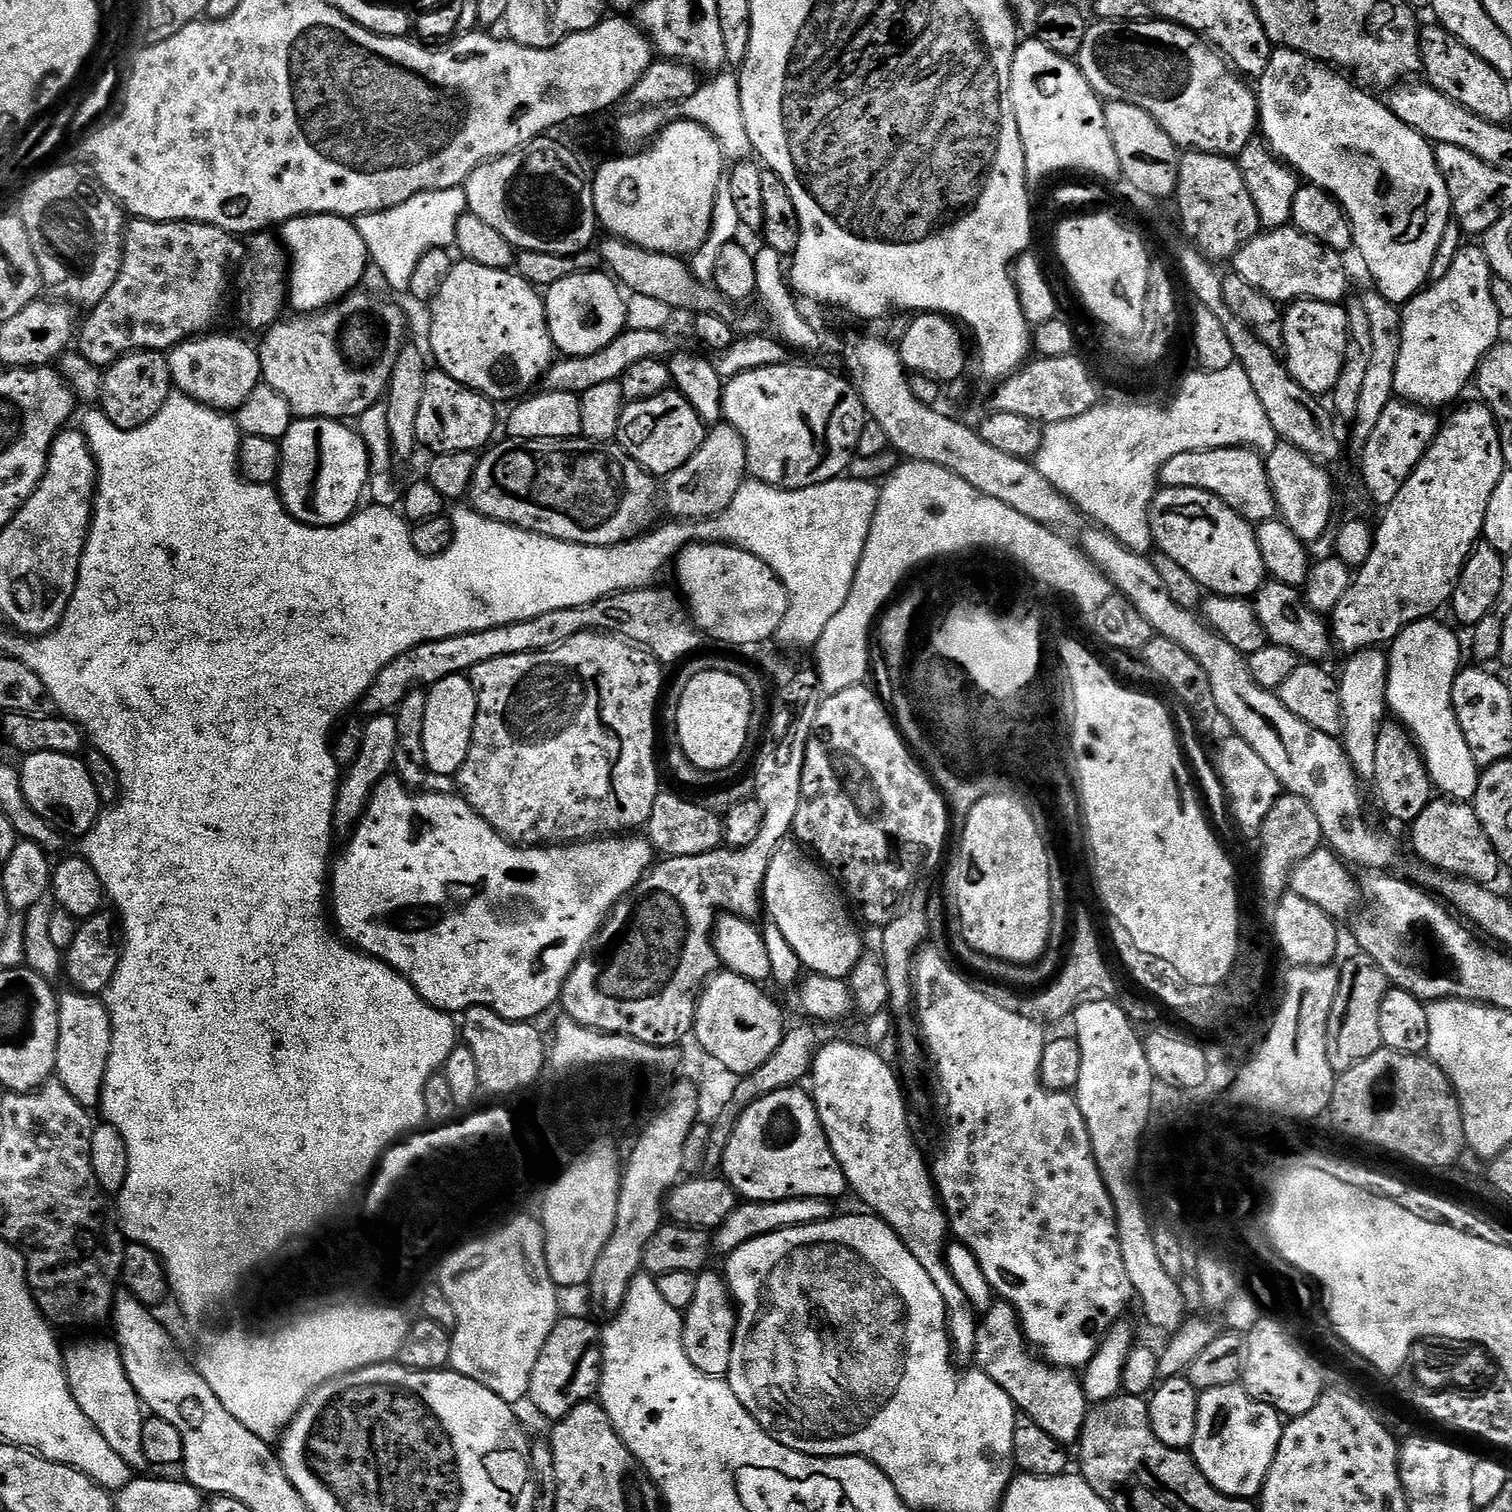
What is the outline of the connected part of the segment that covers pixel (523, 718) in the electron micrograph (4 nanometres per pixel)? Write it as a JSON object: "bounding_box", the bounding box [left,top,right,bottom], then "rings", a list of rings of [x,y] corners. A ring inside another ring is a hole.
{"bounding_box":[454,632,664,846],"rings":[[[579,632],[566,642],[545,652],[510,654],[482,662],[470,673],[476,691],[478,710],[474,718],[474,734],[466,762],[454,777],[459,795],[495,832],[521,846],[552,846],[557,842],[583,842],[593,838],[607,838],[613,834],[628,834],[647,825],[654,810],[654,802],[662,791],[660,776],[656,773],[656,703],[664,672],[659,660],[646,648],[606,632]]]}

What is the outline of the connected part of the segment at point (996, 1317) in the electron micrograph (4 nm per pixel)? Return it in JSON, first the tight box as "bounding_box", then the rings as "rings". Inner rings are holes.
{"bounding_box":[974,1299,1090,1446],"rings":[[[997,1299],[977,1319],[974,1363],[995,1384],[1000,1384],[1017,1409],[1038,1422],[1050,1438],[1065,1446],[1079,1441],[1090,1407],[1081,1377],[1073,1369],[1048,1363],[1033,1351],[1024,1337],[1020,1318],[1008,1301]]]}

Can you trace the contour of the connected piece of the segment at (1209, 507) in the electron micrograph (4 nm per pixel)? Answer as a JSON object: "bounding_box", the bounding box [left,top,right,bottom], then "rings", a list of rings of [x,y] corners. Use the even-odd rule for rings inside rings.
{"bounding_box":[1148,487,1266,598],"rings":[[[1161,487],[1152,498],[1152,506],[1148,510],[1148,525],[1152,528],[1155,547],[1174,558],[1174,562],[1178,562],[1178,566],[1182,566],[1182,570],[1186,570],[1186,574],[1190,574],[1190,578],[1194,578],[1201,589],[1209,593],[1252,598],[1266,582],[1262,550],[1258,550],[1255,527],[1226,502],[1204,488]]]}

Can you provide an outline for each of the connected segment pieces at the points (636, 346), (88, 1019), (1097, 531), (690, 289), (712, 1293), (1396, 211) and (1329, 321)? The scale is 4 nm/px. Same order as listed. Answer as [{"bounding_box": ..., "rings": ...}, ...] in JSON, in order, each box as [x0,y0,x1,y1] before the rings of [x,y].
[{"bounding_box":[545,329,673,395],"rings":[[[625,329],[614,342],[596,354],[563,357],[555,361],[545,376],[545,387],[549,391],[573,392],[579,395],[599,383],[617,381],[635,362],[667,357],[673,351],[667,336],[665,331]]]},{"bounding_box":[55,990,112,1101],"rings":[[[68,990],[65,996],[63,993],[59,1001],[60,1033],[56,1043],[55,1075],[76,1100],[99,1101],[112,1045],[112,1019],[108,1017],[108,1009],[103,999],[75,990]]]},{"bounding_box":[1078,526,1396,870],"rings":[[[1099,526],[1088,527],[1092,528],[1086,529],[1080,540],[1078,539],[1079,547],[1083,548],[1089,560],[1108,577],[1113,589],[1119,595],[1125,596],[1134,606],[1134,610],[1138,610],[1138,614],[1142,614],[1142,618],[1150,622],[1153,633],[1170,638],[1170,642],[1178,642],[1178,646],[1182,646],[1186,654],[1194,654],[1194,658],[1198,658],[1202,670],[1206,670],[1206,678],[1210,678],[1217,713],[1221,717],[1225,716],[1232,727],[1231,731],[1250,742],[1254,751],[1266,761],[1266,766],[1270,766],[1270,770],[1278,774],[1278,782],[1285,793],[1306,798],[1306,802],[1314,806],[1314,814],[1318,814],[1318,826],[1322,826],[1327,847],[1349,865],[1361,864],[1359,867],[1364,870],[1391,869],[1391,864],[1396,860],[1396,844],[1364,817],[1364,796],[1360,793],[1362,781],[1350,758],[1344,753],[1343,743],[1337,737],[1322,734],[1322,730],[1314,730],[1314,726],[1302,722],[1298,714],[1286,710],[1275,691],[1259,685],[1243,654],[1234,650],[1234,646],[1230,646],[1230,642],[1226,642],[1217,632],[1213,632],[1193,609],[1183,608],[1178,602],[1174,602],[1174,598],[1170,598],[1158,570],[1147,555],[1132,551],[1117,536]]]},{"bounding_box":[598,235,725,314],"rings":[[[614,235],[604,239],[608,240],[601,239],[599,241],[601,244],[598,244],[603,267],[607,269],[617,285],[623,286],[631,295],[646,294],[646,298],[658,298],[658,302],[666,302],[666,306],[670,306],[673,310],[685,308],[686,311],[692,312],[691,314],[719,313],[721,307],[725,307],[724,295],[716,291],[711,283],[697,280],[692,275],[691,267],[681,257],[646,250]]]},{"bounding_box":[682,1270,736,1377],"rings":[[[705,1270],[696,1277],[694,1286],[694,1302],[683,1313],[684,1329],[682,1343],[686,1350],[686,1358],[702,1370],[707,1376],[727,1377],[730,1370],[730,1354],[732,1343],[736,1337],[736,1314],[732,1293],[727,1279],[713,1270]]]},{"bounding_box":[1258,48,1452,306],"rings":[[[1276,48],[1273,51],[1272,57],[1270,58],[1270,62],[1266,66],[1266,70],[1262,73],[1262,75],[1258,78],[1258,99],[1260,102],[1260,123],[1258,125],[1259,131],[1262,133],[1265,140],[1268,142],[1269,148],[1272,149],[1272,152],[1275,156],[1279,158],[1279,160],[1284,161],[1285,164],[1291,166],[1307,183],[1309,184],[1319,184],[1321,188],[1326,189],[1330,193],[1330,195],[1335,198],[1337,202],[1344,208],[1345,212],[1348,214],[1348,223],[1352,225],[1352,239],[1354,241],[1355,251],[1360,251],[1360,256],[1364,259],[1364,264],[1368,267],[1368,272],[1372,275],[1372,280],[1374,283],[1375,291],[1382,293],[1383,296],[1392,304],[1397,306],[1403,306],[1408,303],[1409,300],[1412,299],[1413,296],[1416,295],[1417,292],[1421,291],[1429,283],[1430,277],[1433,275],[1432,267],[1436,264],[1436,251],[1440,248],[1440,243],[1444,240],[1444,231],[1448,228],[1448,220],[1450,224],[1450,217],[1452,216],[1452,199],[1450,198],[1450,194],[1446,190],[1446,182],[1442,178],[1442,174],[1438,170],[1438,162],[1436,161],[1436,153],[1434,151],[1433,145],[1430,141],[1421,134],[1418,130],[1414,130],[1410,126],[1406,126],[1406,122],[1402,122],[1398,117],[1396,117],[1391,110],[1388,109],[1387,103],[1383,99],[1375,100],[1374,97],[1371,96],[1368,91],[1363,87],[1355,88],[1354,85],[1351,84],[1350,81],[1347,80],[1335,67],[1329,66],[1321,61],[1315,60],[1312,56],[1307,56],[1306,54],[1302,54],[1301,52],[1295,52],[1294,50],[1290,50],[1289,48]]]},{"bounding_box":[1282,300,1348,398],"rings":[[[1293,300],[1283,309],[1284,347],[1282,359],[1298,386],[1317,398],[1331,393],[1348,357],[1348,310],[1340,304],[1321,300]]]}]

